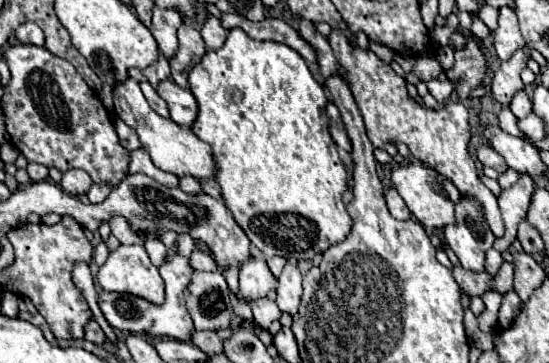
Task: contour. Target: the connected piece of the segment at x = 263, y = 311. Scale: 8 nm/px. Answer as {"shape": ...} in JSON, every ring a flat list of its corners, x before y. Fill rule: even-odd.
{"shape":[[258,298,258,302,248,302,248,306,252,308,254,320,256,320,260,326,264,326,264,328,268,328,270,322,278,320,280,314,282,314,282,312,278,310,276,302,272,302,270,298]]}

